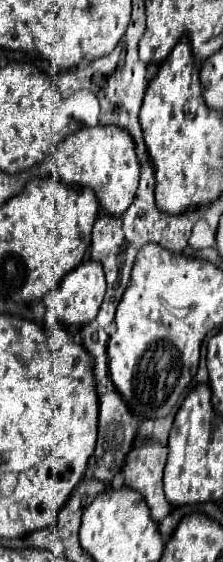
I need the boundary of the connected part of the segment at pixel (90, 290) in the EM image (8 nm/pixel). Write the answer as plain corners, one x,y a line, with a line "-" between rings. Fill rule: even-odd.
85,260
75,270
71,270
53,292
49,292
43,298
46,308
44,317
45,327
50,329
50,327
53,328
58,325
63,328
71,325
85,326
87,322
91,322
97,316
99,306
103,302
103,296
105,296
105,274
103,274
103,266
101,266
101,262

